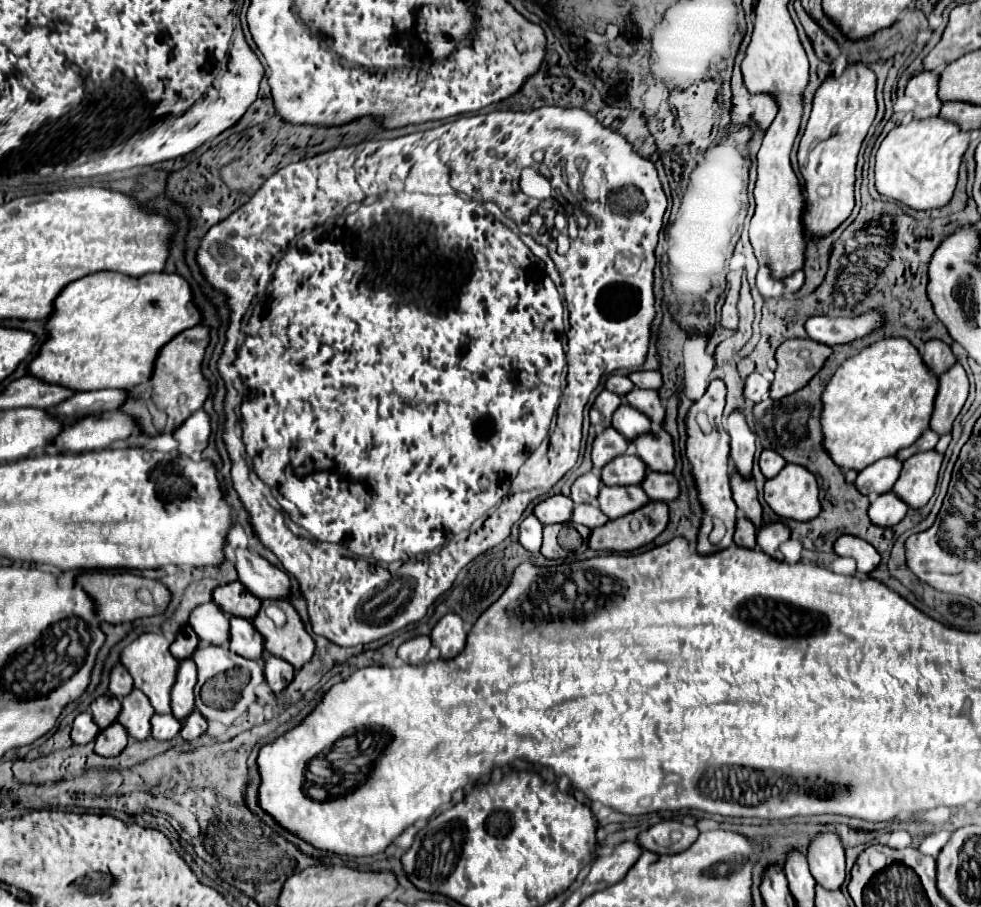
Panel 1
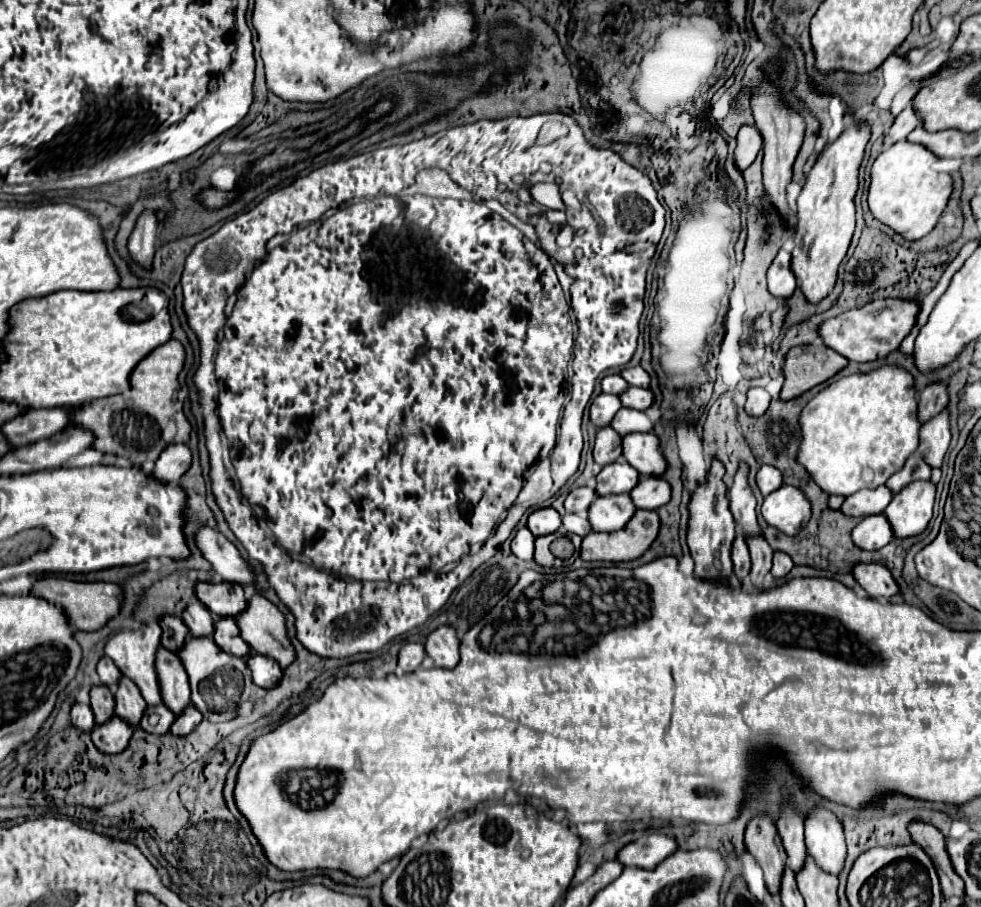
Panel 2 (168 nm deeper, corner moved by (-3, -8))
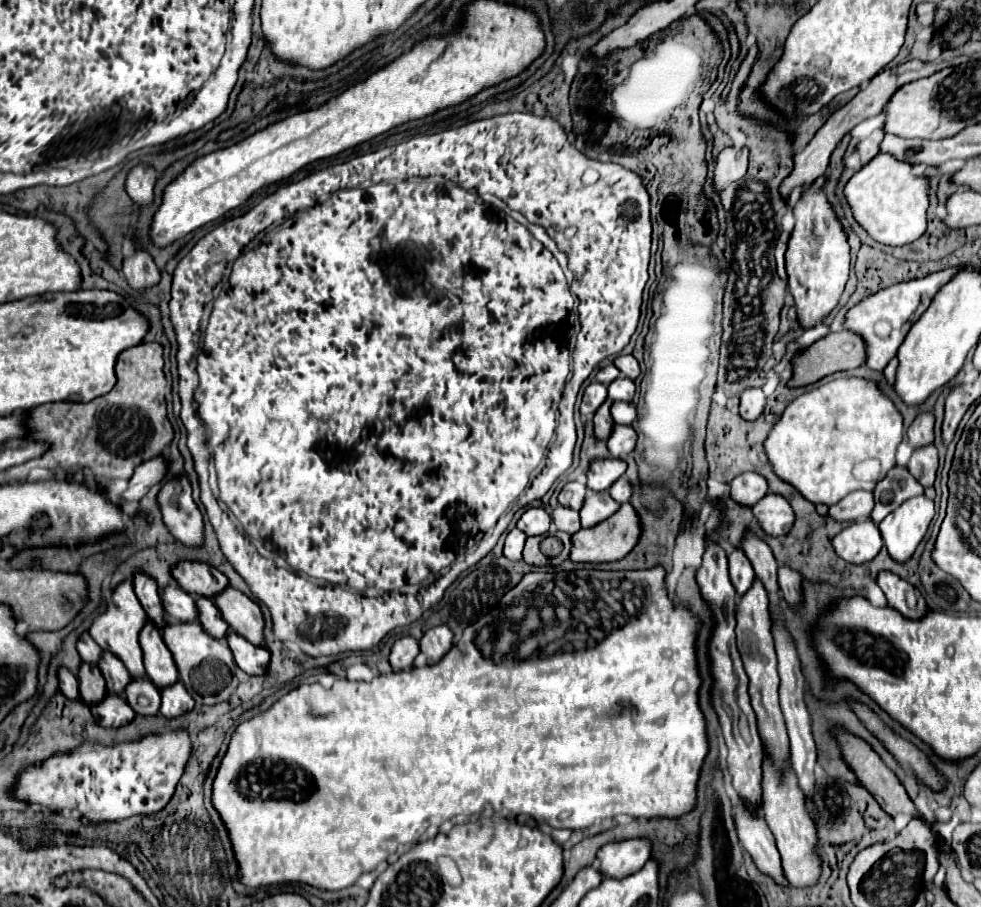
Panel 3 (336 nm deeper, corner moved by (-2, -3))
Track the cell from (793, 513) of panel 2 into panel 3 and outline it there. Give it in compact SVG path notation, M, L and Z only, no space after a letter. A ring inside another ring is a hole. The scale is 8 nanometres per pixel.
M765 494L755 506L753 514L757 516L761 528L771 536L785 536L793 526L793 508L781 494Z

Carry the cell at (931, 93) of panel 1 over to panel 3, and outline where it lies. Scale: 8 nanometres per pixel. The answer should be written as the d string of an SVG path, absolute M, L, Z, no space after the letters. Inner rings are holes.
M877 128L873 134L869 134L865 140L859 142L859 152L861 152L861 162L867 164L877 152L879 152L879 144L885 136L885 130L883 128Z

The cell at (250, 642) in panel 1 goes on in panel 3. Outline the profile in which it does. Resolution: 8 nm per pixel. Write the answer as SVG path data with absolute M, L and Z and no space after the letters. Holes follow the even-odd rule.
M201 598L201 600L197 602L197 606L199 606L199 622L201 622L201 626L203 626L213 638L219 638L219 640L225 638L229 626L227 626L227 622L221 618L221 612L217 610L215 602L209 600L209 598Z

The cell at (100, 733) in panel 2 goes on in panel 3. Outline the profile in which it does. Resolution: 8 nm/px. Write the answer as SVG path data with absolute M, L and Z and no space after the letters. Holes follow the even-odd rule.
M107 694L103 702L91 706L91 712L99 726L113 726L113 728L121 728L135 718L135 712L125 702L125 698L113 694Z

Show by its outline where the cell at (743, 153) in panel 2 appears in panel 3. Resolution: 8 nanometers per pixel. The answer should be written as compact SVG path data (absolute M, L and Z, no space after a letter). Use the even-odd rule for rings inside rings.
M729 146L719 152L715 176L713 176L713 186L717 192L725 190L731 182L743 178L747 170L747 156L749 156L747 150L735 148L735 146Z

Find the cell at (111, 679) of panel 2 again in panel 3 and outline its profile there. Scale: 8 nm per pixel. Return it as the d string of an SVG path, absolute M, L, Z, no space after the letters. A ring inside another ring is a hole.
M89 634L81 636L81 640L77 642L77 650L79 650L83 662L89 662L89 664L99 664L101 654L103 654L103 648L97 646L97 642L93 642L93 638Z

